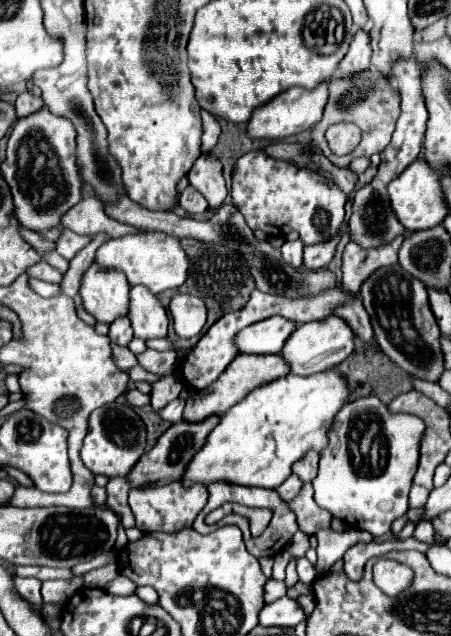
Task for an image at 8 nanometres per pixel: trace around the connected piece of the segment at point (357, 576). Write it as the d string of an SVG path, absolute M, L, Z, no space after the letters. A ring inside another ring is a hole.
M413 536L407 538L404 541L391 541L385 540L385 542L369 542L369 544L355 544L351 546L345 556L343 556L343 562L345 562L345 574L349 576L349 580L361 580L363 576L363 568L367 564L369 558L379 558L387 552L393 550L419 550L422 553L426 553L431 546L424 542L417 541Z

